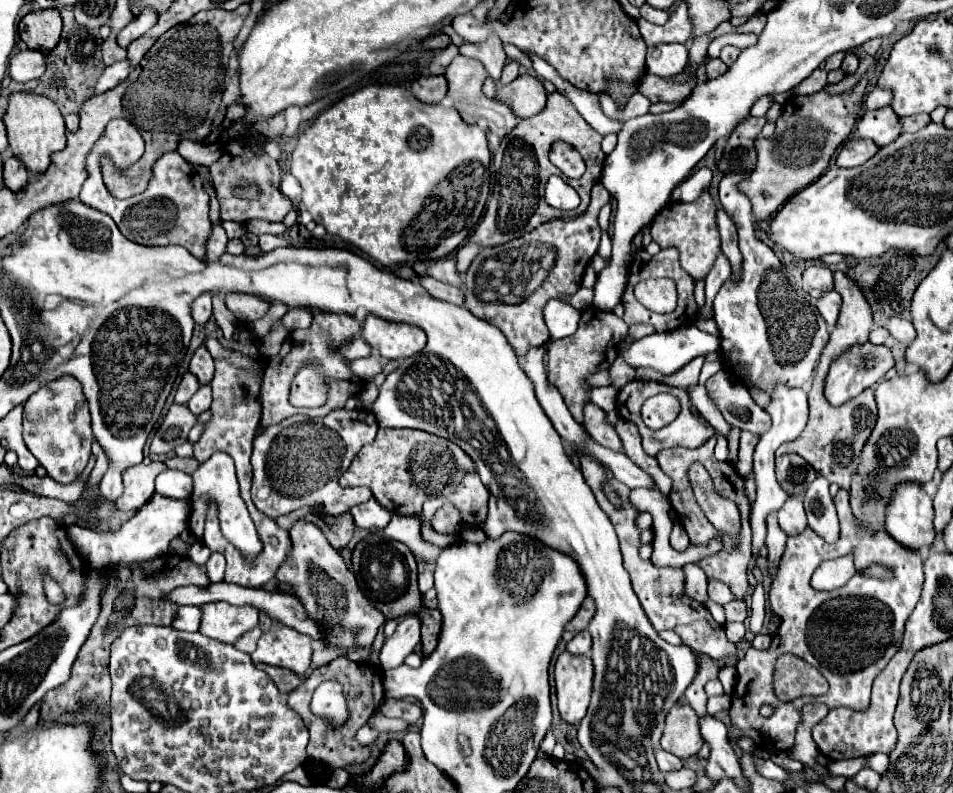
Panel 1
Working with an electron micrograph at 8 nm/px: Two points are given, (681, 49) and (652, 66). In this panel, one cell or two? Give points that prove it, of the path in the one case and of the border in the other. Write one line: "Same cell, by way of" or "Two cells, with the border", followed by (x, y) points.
Same cell, by way of (667, 59)

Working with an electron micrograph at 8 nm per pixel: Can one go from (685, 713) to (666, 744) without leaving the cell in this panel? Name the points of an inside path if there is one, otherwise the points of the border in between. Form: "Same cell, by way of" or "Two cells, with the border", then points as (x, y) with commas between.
Same cell, by way of (675, 727)

